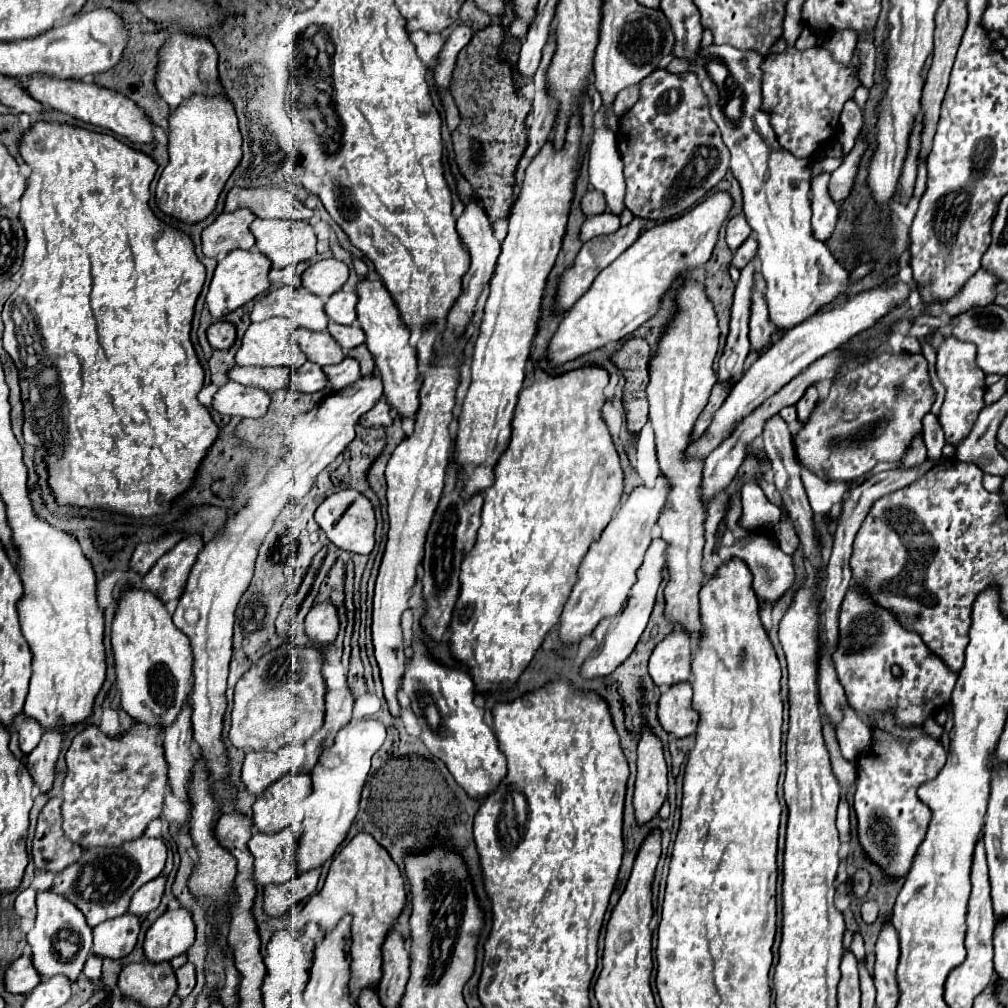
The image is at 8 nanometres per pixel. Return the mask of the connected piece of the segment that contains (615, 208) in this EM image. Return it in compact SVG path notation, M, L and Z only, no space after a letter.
M594 114L594 140L590 146L590 184L606 196L608 212L620 216L624 210L626 182L622 158L616 148L616 136L602 126L602 114Z

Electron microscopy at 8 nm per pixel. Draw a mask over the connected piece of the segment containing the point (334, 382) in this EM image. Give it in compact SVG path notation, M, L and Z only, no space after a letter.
M344 358L344 362L340 362L338 366L326 366L326 368L322 368L322 372L326 374L326 378L330 382L330 388L334 392L344 390L346 386L350 386L358 378L362 378L358 362L352 360L352 358Z

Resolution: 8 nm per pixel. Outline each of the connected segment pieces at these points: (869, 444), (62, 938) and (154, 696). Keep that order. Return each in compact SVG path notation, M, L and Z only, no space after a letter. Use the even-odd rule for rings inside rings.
M892 352L890 360L880 364L876 358L858 364L854 370L838 376L832 386L828 398L816 404L808 422L792 436L794 438L794 452L798 462L808 468L810 472L822 476L828 482L850 482L866 472L870 472L878 462L898 462L910 442L922 434L922 418L930 412L936 400L936 392L930 384L928 376L928 362L922 354L896 354ZM870 374L878 374L880 380L874 388L866 388L866 380Z
M50 890L40 892L36 898L36 904L38 904L36 924L28 932L28 944L32 948L32 954L30 954L32 964L38 970L38 974L42 976L42 980L62 974L74 984L90 954L92 928L86 926L86 920L82 918L82 912L76 906L70 906L70 902L66 902L66 898L54 894Z
M140 588L126 590L112 622L112 650L124 712L146 726L170 726L192 694L194 656L188 636L174 626L164 604Z

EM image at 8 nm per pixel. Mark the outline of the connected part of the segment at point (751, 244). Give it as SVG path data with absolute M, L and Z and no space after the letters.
M748 238L748 240L734 252L730 264L732 264L734 268L742 270L742 268L756 256L756 250L758 250L758 242L756 242L754 238Z

